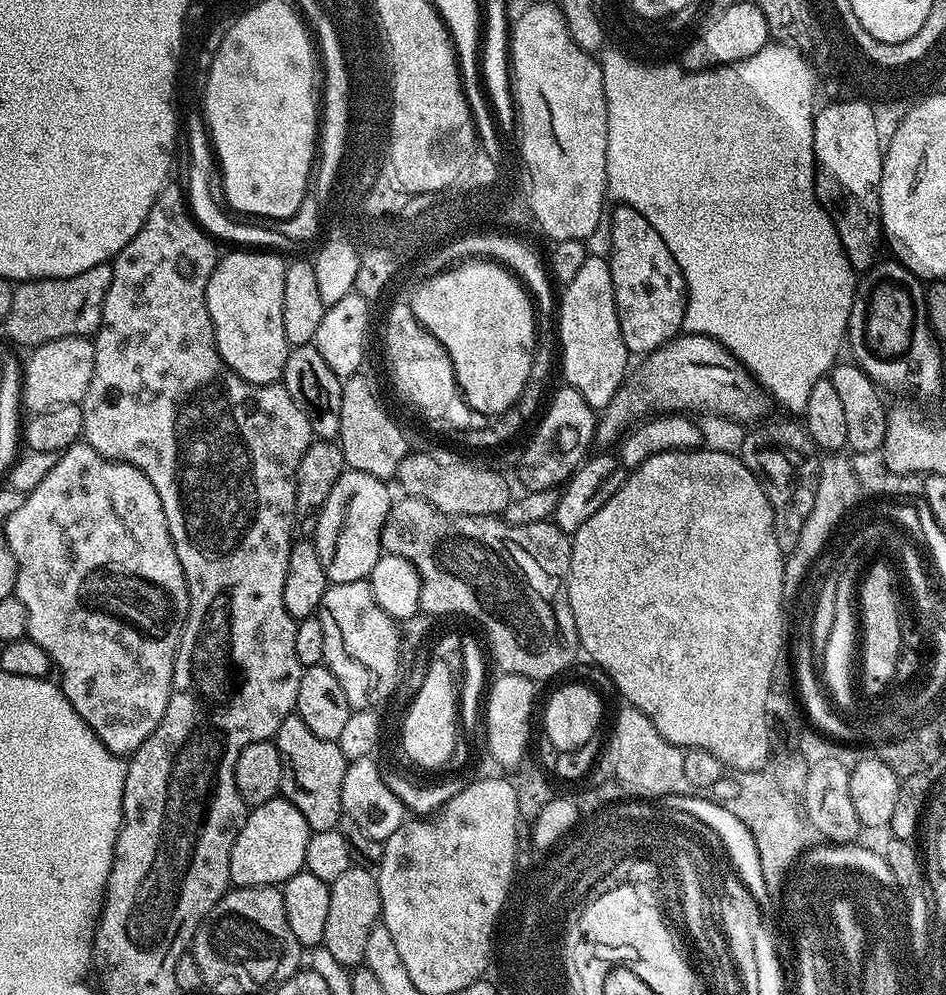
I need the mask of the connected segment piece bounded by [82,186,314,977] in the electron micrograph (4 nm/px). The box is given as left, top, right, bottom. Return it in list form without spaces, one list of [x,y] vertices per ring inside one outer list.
[[[165,187],[160,193],[138,234],[134,234],[134,238],[130,238],[130,242],[126,242],[124,249],[111,261],[112,285],[110,290],[106,290],[100,326],[94,333],[96,345],[94,374],[82,401],[83,443],[89,444],[105,460],[119,460],[121,464],[129,464],[142,470],[142,474],[150,478],[154,490],[158,490],[158,498],[162,498],[166,514],[166,526],[170,530],[178,562],[182,562],[182,574],[186,578],[188,587],[188,616],[184,620],[180,645],[176,651],[172,693],[170,702],[166,706],[166,714],[162,722],[158,722],[154,734],[150,734],[150,738],[142,742],[142,746],[137,752],[132,753],[127,761],[128,773],[122,798],[124,823],[120,825],[120,833],[116,839],[112,869],[108,875],[108,886],[102,901],[103,911],[112,912],[112,924],[97,923],[90,940],[90,956],[92,952],[92,960],[96,963],[94,972],[97,977],[103,972],[152,972],[152,976],[175,976],[178,960],[189,951],[200,924],[211,914],[219,900],[227,895],[232,884],[230,854],[249,813],[234,782],[234,766],[238,762],[238,754],[242,754],[242,750],[246,750],[246,746],[254,742],[272,740],[278,726],[282,726],[287,716],[295,713],[298,686],[304,673],[297,651],[294,650],[298,622],[286,610],[284,587],[290,550],[294,543],[296,475],[298,466],[302,462],[302,454],[306,454],[308,447],[314,443],[310,422],[306,414],[302,414],[294,398],[290,398],[283,383],[246,382],[238,373],[230,370],[230,366],[226,366],[226,362],[218,354],[214,326],[210,322],[206,306],[206,286],[210,282],[212,271],[216,269],[218,251],[216,252],[215,246],[212,245],[213,237],[193,219],[185,193],[181,189],[179,192],[172,187]]]

